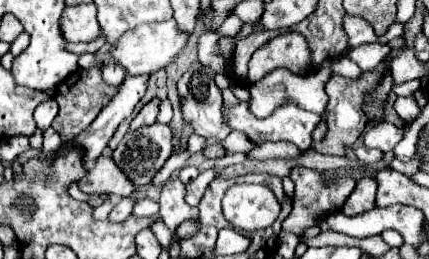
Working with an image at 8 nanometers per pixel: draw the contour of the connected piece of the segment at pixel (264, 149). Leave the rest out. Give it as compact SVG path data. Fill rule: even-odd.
M262 143L262 145L256 145L248 157L250 159L258 159L258 161L264 161L264 159L292 159L292 157L298 157L300 151L294 149L294 145L290 143Z

